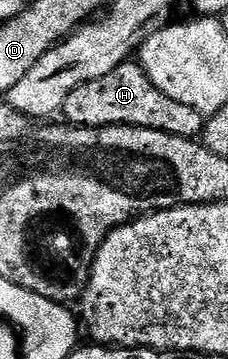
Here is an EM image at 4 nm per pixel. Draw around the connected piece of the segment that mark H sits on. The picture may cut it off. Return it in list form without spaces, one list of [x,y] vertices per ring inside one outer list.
[[[138,63],[122,65],[109,71],[109,75],[101,75],[101,79],[81,83],[81,87],[69,91],[69,99],[65,99],[61,113],[67,116],[64,118],[70,124],[84,125],[90,129],[100,129],[106,125],[136,125],[192,139],[202,134],[205,124],[204,114],[193,107],[185,107],[185,103],[177,103],[177,99],[169,99],[165,91],[157,91]]]

